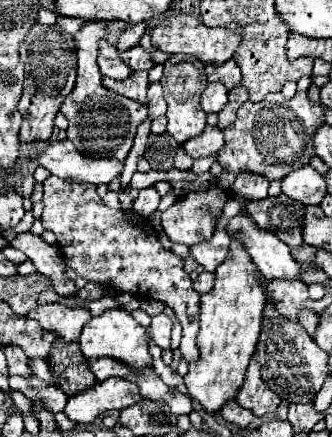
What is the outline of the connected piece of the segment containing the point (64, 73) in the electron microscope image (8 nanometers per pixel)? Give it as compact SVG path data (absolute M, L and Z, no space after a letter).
M35 24L25 42L21 44L21 62L25 66L25 76L35 76L35 82L25 82L25 92L19 100L19 112L23 116L21 122L21 140L49 140L53 132L53 120L59 112L61 102L73 90L75 70L77 70L77 46L69 32L65 32L59 24Z

